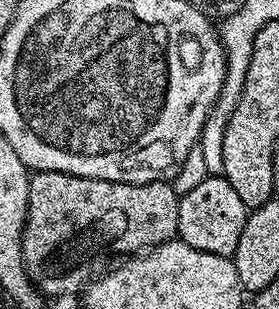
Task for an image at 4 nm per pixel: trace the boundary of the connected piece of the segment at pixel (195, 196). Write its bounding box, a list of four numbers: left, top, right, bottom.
[178,176,248,258]

